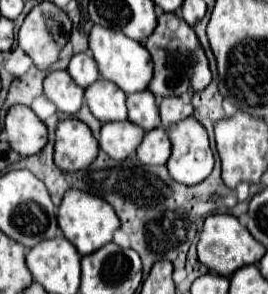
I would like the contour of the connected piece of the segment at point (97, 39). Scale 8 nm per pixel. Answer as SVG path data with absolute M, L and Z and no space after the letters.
M95 24L89 32L89 50L99 66L101 76L115 82L125 94L139 92L139 90L147 88L147 84L153 76L153 64L151 64L151 56L147 52L147 48L141 46L139 42L123 36L121 32L107 30L107 28Z

